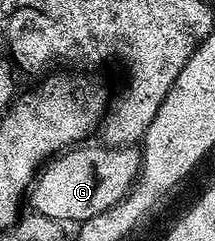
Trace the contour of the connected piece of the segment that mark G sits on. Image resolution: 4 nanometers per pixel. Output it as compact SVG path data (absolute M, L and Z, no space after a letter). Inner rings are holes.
M87 146L62 152L38 172L27 195L34 212L80 223L110 209L127 196L139 176L142 152L136 146Z

